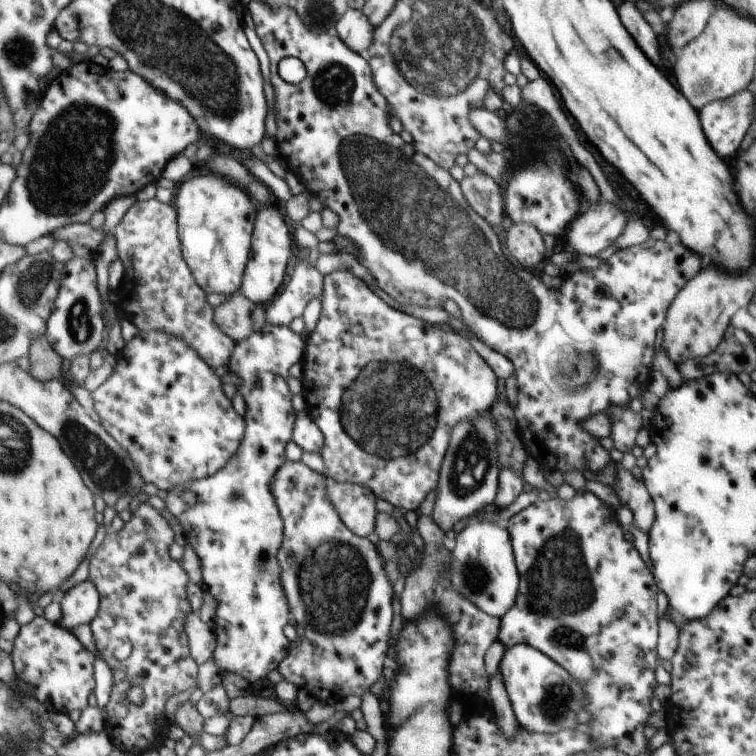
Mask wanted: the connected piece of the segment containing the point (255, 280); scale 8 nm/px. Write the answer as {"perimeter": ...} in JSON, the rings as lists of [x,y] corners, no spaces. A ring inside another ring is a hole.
{"perimeter":[[[261,208],[257,211],[257,218],[252,226],[249,256],[237,292],[258,305],[269,303],[279,288],[279,280],[283,282],[289,256],[291,256],[291,236],[283,224],[281,214],[275,208]]]}

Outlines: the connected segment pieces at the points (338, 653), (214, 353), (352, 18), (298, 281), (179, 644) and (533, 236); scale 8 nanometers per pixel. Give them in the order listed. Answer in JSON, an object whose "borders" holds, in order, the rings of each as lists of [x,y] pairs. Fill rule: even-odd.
{"borders":[[[[289,461],[275,471],[269,488],[282,520],[282,541],[276,552],[279,580],[290,618],[303,628],[303,636],[280,660],[277,672],[282,680],[307,690],[315,701],[333,706],[349,694],[361,696],[373,682],[381,680],[381,662],[385,660],[389,642],[391,586],[383,574],[375,546],[366,537],[353,534],[341,522],[327,498],[326,484],[325,475],[309,469],[301,461]]],[[[153,198],[148,201],[137,201],[125,218],[112,230],[118,240],[118,256],[125,267],[124,282],[114,293],[113,300],[119,307],[119,314],[135,325],[139,332],[165,331],[175,335],[192,346],[197,356],[207,366],[215,369],[217,366],[227,365],[235,344],[234,340],[229,338],[214,320],[211,320],[214,310],[211,310],[211,306],[205,302],[203,291],[195,284],[192,267],[184,257],[179,220],[176,208]]],[[[347,9],[336,22],[335,34],[358,55],[363,55],[372,43],[374,28],[368,18],[355,9]]],[[[299,246],[285,286],[270,306],[264,306],[267,324],[287,327],[293,318],[302,316],[305,305],[311,299],[321,296],[323,276],[307,260],[309,251],[307,247]]],[[[144,502],[133,513],[130,521],[126,523],[121,532],[110,531],[106,533],[97,552],[95,552],[91,560],[89,560],[89,578],[95,583],[95,586],[97,586],[97,590],[99,590],[101,595],[100,612],[97,615],[97,618],[90,623],[90,626],[93,632],[95,646],[100,653],[100,656],[103,657],[107,661],[107,664],[113,669],[115,679],[111,700],[106,708],[109,714],[109,726],[111,726],[111,720],[113,720],[113,726],[116,727],[109,728],[107,732],[109,732],[109,734],[115,732],[116,736],[113,738],[115,746],[122,750],[126,750],[129,753],[139,754],[147,750],[158,750],[163,742],[165,742],[165,739],[167,739],[167,734],[171,732],[171,725],[173,724],[173,722],[167,718],[167,714],[165,714],[169,698],[175,696],[175,694],[179,694],[179,692],[185,692],[185,690],[191,690],[193,687],[201,686],[201,666],[193,662],[190,640],[185,628],[186,618],[188,617],[188,614],[193,611],[192,604],[189,602],[187,594],[187,587],[190,583],[189,576],[187,576],[187,572],[183,570],[180,561],[173,560],[173,556],[171,556],[171,550],[169,550],[169,548],[173,546],[173,542],[175,542],[175,532],[173,532],[173,528],[169,526],[169,521],[161,516],[161,512],[158,512],[153,506]],[[131,686],[141,686],[143,688],[143,702],[140,705],[131,704],[129,698],[127,698],[127,692],[129,692]]],[[[512,223],[506,230],[505,248],[519,265],[530,269],[545,256],[541,234],[529,223]]]]}

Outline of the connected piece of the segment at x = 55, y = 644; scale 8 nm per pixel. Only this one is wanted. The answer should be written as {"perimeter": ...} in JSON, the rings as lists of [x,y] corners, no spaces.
{"perimeter":[[[35,617],[30,623],[21,627],[12,655],[20,680],[27,683],[29,690],[35,693],[39,702],[48,709],[67,713],[74,710],[84,711],[89,707],[89,696],[96,689],[95,661],[99,657],[95,656],[91,650],[87,650],[69,629],[60,626],[59,623],[51,623],[47,618]]]}

